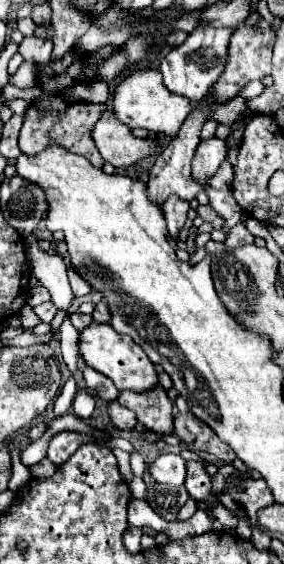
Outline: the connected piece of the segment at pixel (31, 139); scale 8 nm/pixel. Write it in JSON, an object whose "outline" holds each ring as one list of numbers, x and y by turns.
{"outline":[[69,50,61,60,51,60,47,64,37,64,37,86,43,90,43,96,29,104,25,112,25,120,19,134,19,148,23,154,39,154,47,146,63,146,69,152,75,152,85,156,93,166,103,168,103,158,95,148,95,142,91,138,91,130,97,122,97,118,103,114,103,104,93,104,85,100,67,100,63,98,63,92,73,88,75,84,87,82,85,66,87,66,87,54,77,54,75,50]]}

